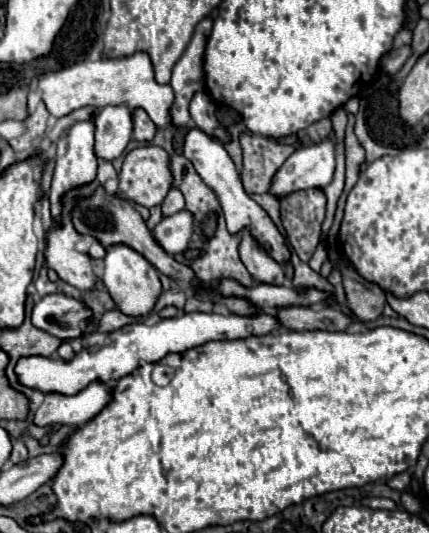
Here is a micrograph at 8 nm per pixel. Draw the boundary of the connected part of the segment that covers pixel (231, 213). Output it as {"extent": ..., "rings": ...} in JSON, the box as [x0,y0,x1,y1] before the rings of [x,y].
{"extent":[184,129,290,265],"rings":[[[190,129],[188,135],[186,135],[186,143],[184,143],[184,157],[196,167],[198,175],[204,179],[204,183],[216,193],[218,201],[220,201],[220,207],[224,211],[224,217],[226,217],[226,225],[228,225],[228,231],[232,235],[236,235],[238,231],[248,231],[252,235],[252,239],[280,265],[288,263],[290,261],[290,249],[284,241],[284,235],[278,231],[278,227],[272,223],[272,219],[266,215],[266,211],[256,203],[252,201],[240,179],[238,179],[238,171],[232,163],[232,159],[228,157],[228,153],[224,151],[222,143],[216,143],[212,141],[204,131],[200,129]]]}

